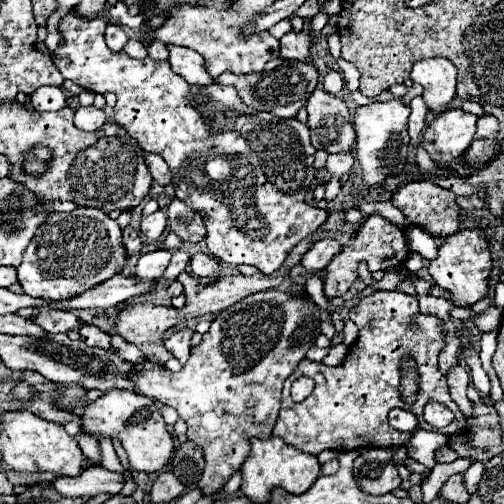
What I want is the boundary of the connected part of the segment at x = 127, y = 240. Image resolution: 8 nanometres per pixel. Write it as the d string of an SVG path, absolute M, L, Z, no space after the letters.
M128 226L128 228L124 228L124 246L126 246L126 250L128 250L128 254L130 256L134 256L134 254L138 254L140 250L142 250L142 240L140 240L140 232L138 230L134 230L132 226Z

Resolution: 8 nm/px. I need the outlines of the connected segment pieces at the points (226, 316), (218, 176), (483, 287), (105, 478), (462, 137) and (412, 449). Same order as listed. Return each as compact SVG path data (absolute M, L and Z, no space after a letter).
M268 290L246 296L244 300L236 302L236 306L220 312L210 330L202 336L202 342L192 348L182 370L170 372L160 364L144 362L134 364L134 368L128 372L128 378L134 382L134 392L158 400L164 406L172 406L188 424L188 438L204 450L206 466L198 482L202 496L216 494L230 480L230 476L242 468L244 458L248 458L248 440L252 436L270 438L280 410L282 384L306 356L308 348L318 336L320 308L308 296L294 294L290 290Z
M66 14L58 24L64 44L52 54L52 60L56 58L56 68L66 80L90 92L114 92L118 96L114 106L116 124L126 128L144 152L160 154L174 178L180 178L184 166L184 182L174 182L174 190L188 208L204 218L210 256L234 266L256 266L262 274L276 272L288 252L304 236L316 232L328 218L326 210L318 210L304 202L306 190L316 174L316 148L310 144L308 126L296 118L278 118L246 106L234 86L186 84L184 78L170 70L168 60L134 60L126 52L112 52L104 42L104 28L106 22L102 18L86 20L76 14Z
M466 228L458 230L456 234L442 238L438 248L438 258L428 264L428 272L440 288L448 290L450 302L460 308L470 308L478 300L488 296L488 280L492 274L492 256L488 248L488 240L484 240L484 232L480 228Z
M92 466L76 478L56 478L50 486L64 496L96 496L100 492L120 494L126 476L122 472L108 472L102 466Z
M450 108L438 114L422 132L424 150L438 164L458 158L474 138L476 120L474 114L460 108Z
M416 430L412 438L406 444L408 456L428 468L434 468L436 460L432 460L432 454L436 448L448 444L448 436L442 436L438 432L428 432L428 430Z

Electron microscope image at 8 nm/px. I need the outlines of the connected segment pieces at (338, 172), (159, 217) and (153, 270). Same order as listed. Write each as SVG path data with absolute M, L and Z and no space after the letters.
M344 152L344 154L330 154L328 156L328 164L326 164L326 170L334 176L344 176L346 172L352 170L356 158L352 156L352 152Z
M158 210L158 212L142 218L140 230L148 240L158 240L162 236L162 232L166 230L166 214L164 214L164 210Z
M164 248L148 252L148 254L142 254L138 258L134 276L136 278L160 278L164 274L166 266L170 264L170 258L172 258L172 252L164 250Z

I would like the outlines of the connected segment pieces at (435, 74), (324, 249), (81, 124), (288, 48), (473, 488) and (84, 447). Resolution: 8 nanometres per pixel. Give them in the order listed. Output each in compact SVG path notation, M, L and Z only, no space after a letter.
M448 58L420 60L412 68L412 82L424 86L422 98L430 110L446 110L456 96L456 66Z
M324 238L324 240L318 240L314 242L312 250L308 250L308 254L304 254L302 258L302 266L310 272L310 274L316 274L316 272L322 272L330 260L340 252L340 244L338 240L332 240L332 238Z
M86 106L86 108L78 108L76 116L74 116L74 124L80 130L86 132L94 132L98 130L102 124L106 124L106 114L102 110L98 110L96 106Z
M290 30L280 40L280 56L286 60L308 60L310 56L310 36L304 32Z
M474 462L474 464L464 472L464 482L466 482L466 486L468 486L468 494L476 494L476 492L478 492L482 474L484 474L484 464L482 464L482 462Z
M80 434L78 436L78 446L88 458L94 460L94 464L98 464L98 460L100 460L100 446L98 446L98 442L96 442L96 438L92 434Z

